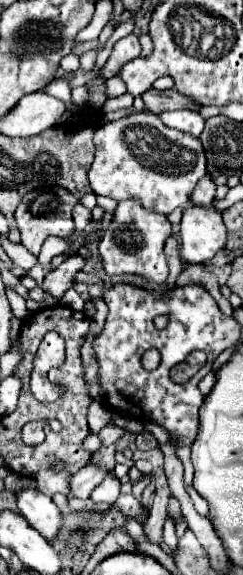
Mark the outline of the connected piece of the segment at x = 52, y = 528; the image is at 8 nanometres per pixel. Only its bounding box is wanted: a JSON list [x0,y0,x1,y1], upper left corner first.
[17,490,61,542]

